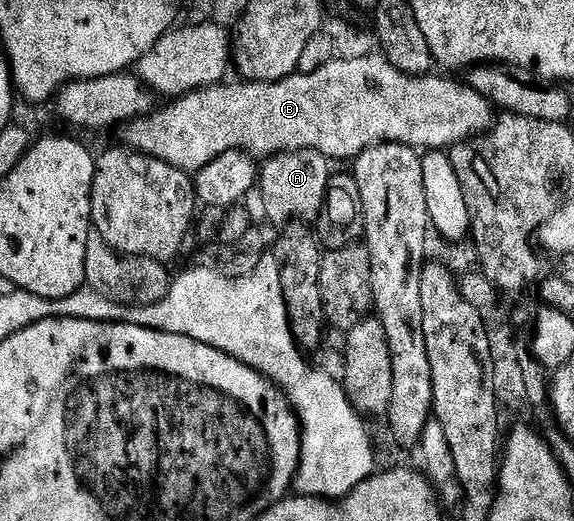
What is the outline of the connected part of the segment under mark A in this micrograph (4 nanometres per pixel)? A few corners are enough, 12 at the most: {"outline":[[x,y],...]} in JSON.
{"outline":[[315,149],[278,153],[258,195],[277,223],[319,215],[332,180]]}

